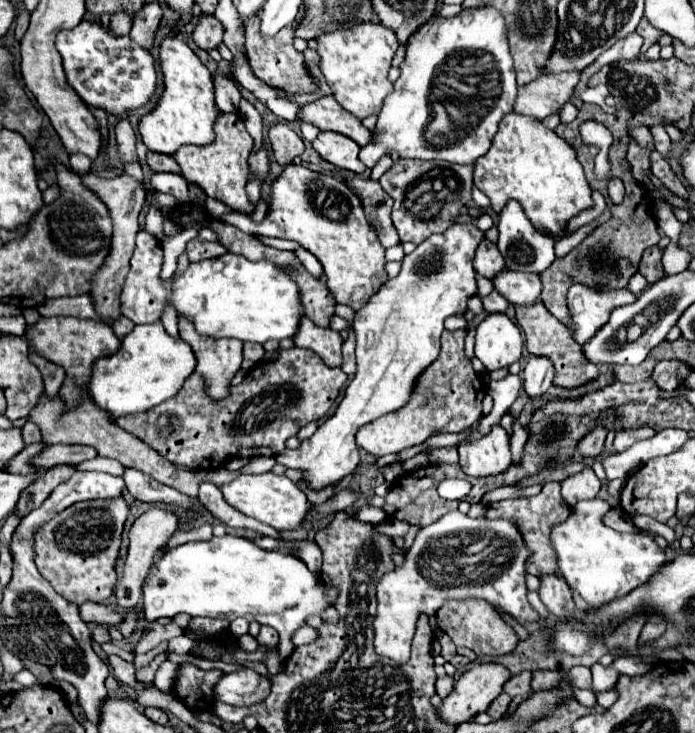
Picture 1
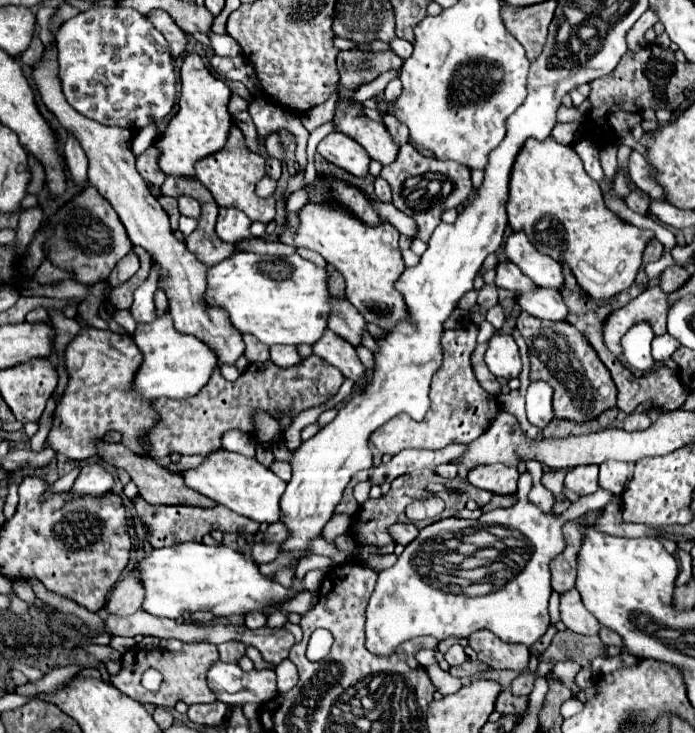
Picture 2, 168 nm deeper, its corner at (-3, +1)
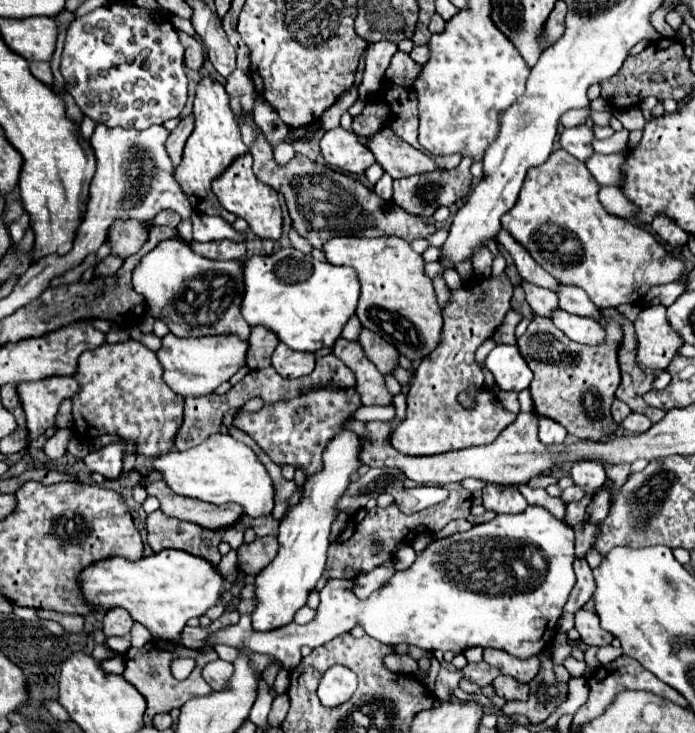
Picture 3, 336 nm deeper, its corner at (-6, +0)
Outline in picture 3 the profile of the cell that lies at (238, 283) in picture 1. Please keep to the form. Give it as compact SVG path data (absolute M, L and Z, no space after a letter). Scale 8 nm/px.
M292 247L278 249L272 255L252 255L246 257L242 263L242 277L244 277L244 297L242 297L242 317L250 327L262 325L270 329L282 343L296 351L318 351L322 347L332 347L334 341L340 337L342 327L346 325L348 317L356 311L360 285L356 273L350 267L336 267L328 261L316 261L312 255L304 255Z

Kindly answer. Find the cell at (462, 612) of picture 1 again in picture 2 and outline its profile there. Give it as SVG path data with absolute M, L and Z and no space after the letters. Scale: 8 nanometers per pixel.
M479 630L475 634L469 636L469 646L477 652L477 658L481 662L485 662L487 666L495 668L495 670L525 670L527 664L529 664L529 648L523 646L523 644L507 644L507 642L501 642L495 634L491 634L489 630Z

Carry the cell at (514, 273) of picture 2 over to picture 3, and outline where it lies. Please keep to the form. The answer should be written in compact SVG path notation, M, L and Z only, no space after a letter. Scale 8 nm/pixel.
M522 281L522 289L526 293L526 301L530 303L530 307L534 309L536 315L548 317L558 307L558 299L556 299L554 291L538 287L538 285L528 283L528 281Z

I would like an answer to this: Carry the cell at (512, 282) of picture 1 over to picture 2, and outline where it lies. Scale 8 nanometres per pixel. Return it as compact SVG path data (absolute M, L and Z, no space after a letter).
M539 288L535 292L527 292L527 294L519 294L517 302L521 304L521 308L541 320L567 320L569 308L565 306L561 294L557 290L549 290L549 288Z

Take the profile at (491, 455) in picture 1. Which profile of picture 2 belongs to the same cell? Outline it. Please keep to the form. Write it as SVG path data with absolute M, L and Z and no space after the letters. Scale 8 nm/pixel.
M503 464L477 466L469 472L469 482L475 488L489 490L493 494L515 494L517 492L519 472L517 468L509 468Z

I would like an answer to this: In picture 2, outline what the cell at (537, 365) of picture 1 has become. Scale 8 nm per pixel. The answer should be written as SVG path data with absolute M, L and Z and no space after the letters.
M533 382L527 388L527 418L539 430L545 430L553 420L551 396L553 390L549 388L547 382Z

